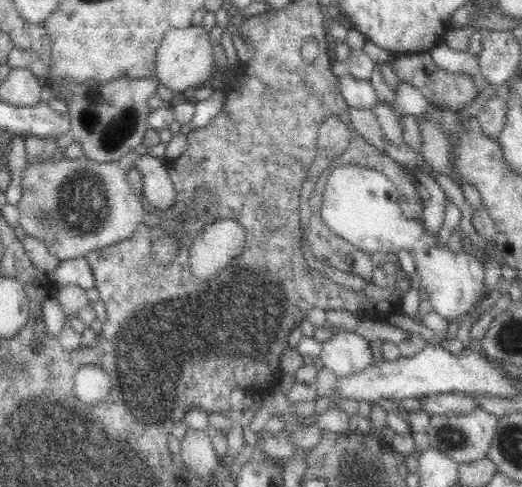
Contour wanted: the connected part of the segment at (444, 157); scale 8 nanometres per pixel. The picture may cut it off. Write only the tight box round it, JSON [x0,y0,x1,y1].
[418,117,453,177]

